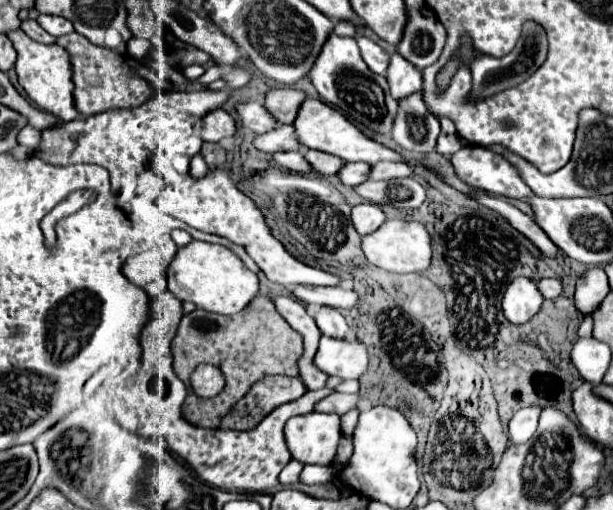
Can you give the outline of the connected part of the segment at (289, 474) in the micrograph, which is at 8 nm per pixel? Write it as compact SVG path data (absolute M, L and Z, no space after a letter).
M290 460L286 464L286 468L280 472L280 484L282 486L292 486L292 484L298 484L300 482L300 472L302 472L304 466L298 466L296 460Z

